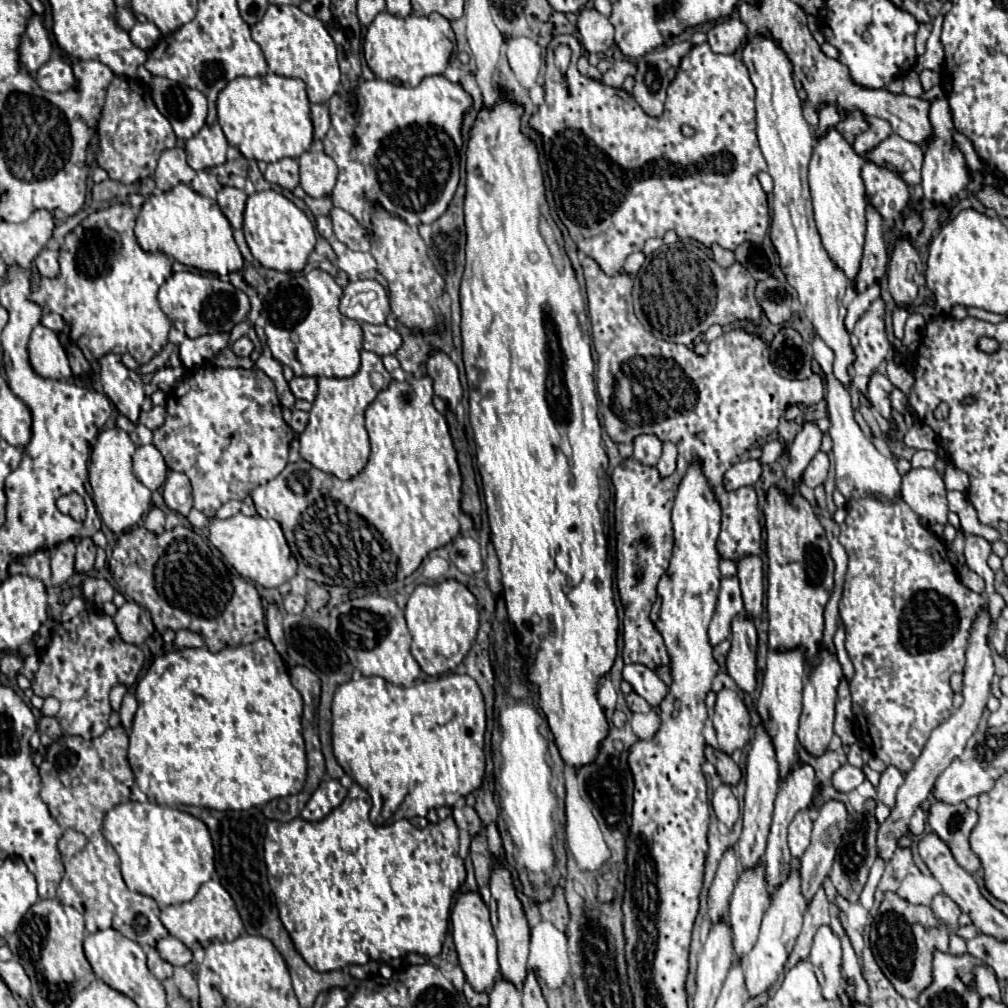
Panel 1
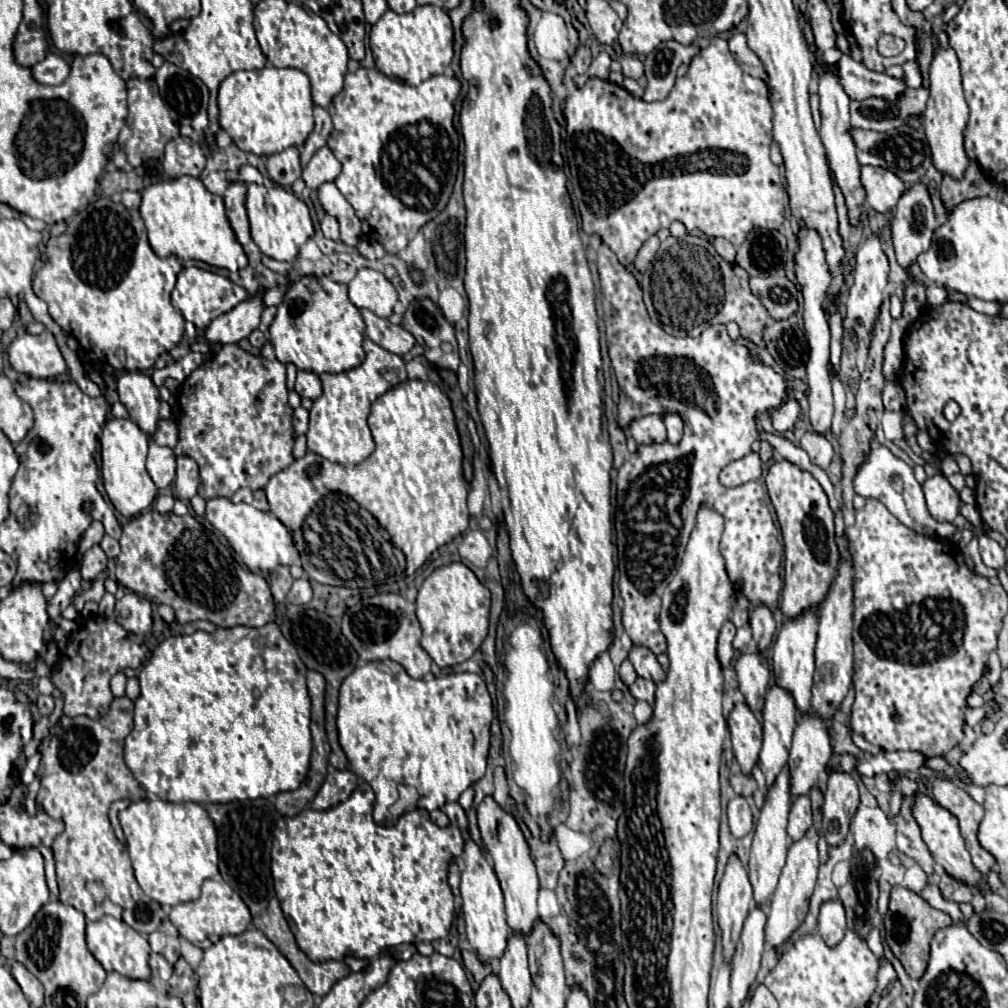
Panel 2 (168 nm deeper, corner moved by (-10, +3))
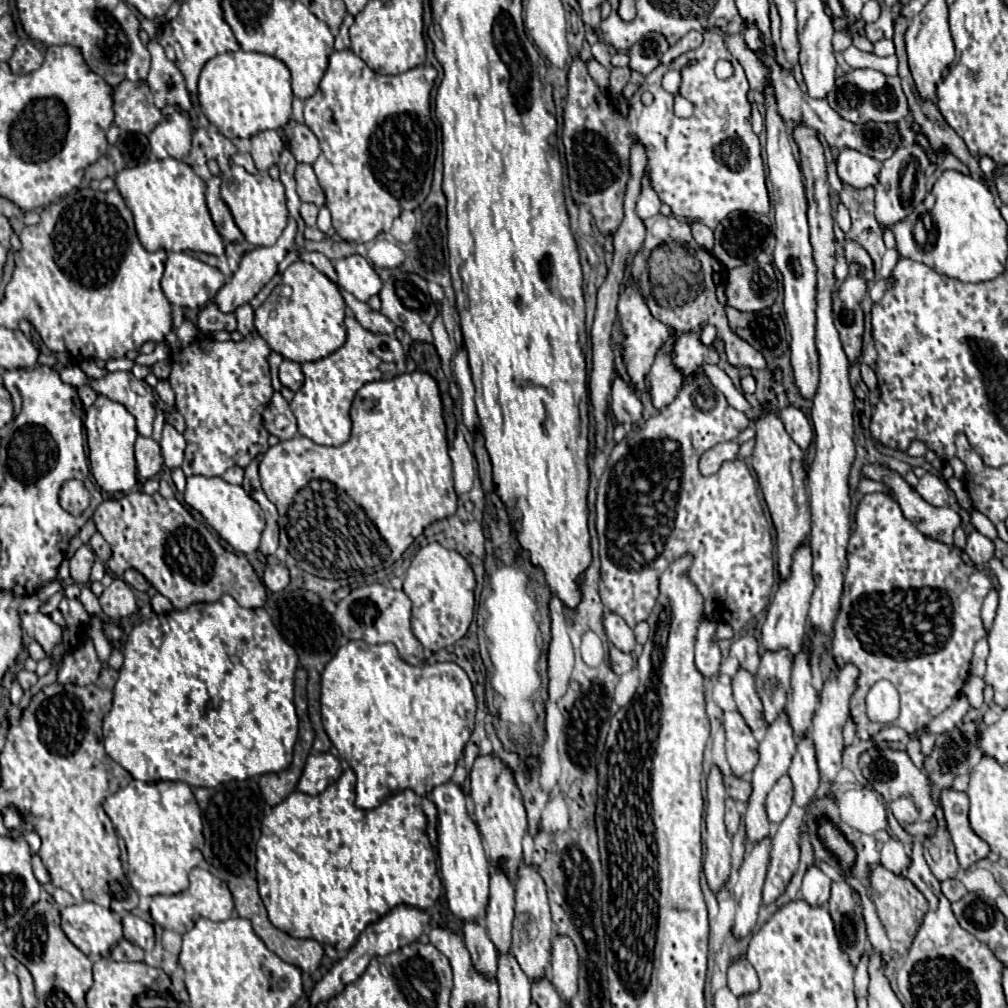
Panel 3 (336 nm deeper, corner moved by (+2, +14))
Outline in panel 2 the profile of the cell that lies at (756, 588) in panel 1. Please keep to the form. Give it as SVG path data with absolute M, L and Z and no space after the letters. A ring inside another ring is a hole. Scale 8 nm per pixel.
M758 607L754 609L754 613L750 615L750 627L752 627L752 635L754 635L754 645L760 653L764 653L770 643L772 643L772 635L776 631L776 623L772 613L766 607Z

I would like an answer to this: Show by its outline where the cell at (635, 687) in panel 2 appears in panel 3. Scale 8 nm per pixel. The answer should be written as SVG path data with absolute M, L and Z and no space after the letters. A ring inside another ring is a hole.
M610 646L610 658L612 658L612 670L622 676L626 672L630 672L634 668L634 656L632 654L624 654L620 650L616 650L614 646Z

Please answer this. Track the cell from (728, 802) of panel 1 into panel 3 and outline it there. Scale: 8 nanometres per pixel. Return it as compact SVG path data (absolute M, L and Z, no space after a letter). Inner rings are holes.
M728 796L726 798L726 830L728 830L728 834L732 836L738 830L738 826L740 826L740 814L736 810L734 800Z

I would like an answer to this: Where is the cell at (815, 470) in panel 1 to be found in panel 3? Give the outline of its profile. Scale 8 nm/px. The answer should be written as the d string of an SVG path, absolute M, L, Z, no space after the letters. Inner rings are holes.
M788 406L788 408L784 408L780 412L780 420L784 422L784 428L790 434L790 438L802 450L808 450L810 448L810 442L814 438L814 430L812 430L810 420L798 408L792 408L792 406Z

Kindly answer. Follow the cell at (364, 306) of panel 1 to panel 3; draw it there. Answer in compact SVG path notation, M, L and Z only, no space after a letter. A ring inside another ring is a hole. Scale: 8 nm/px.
M352 254L336 262L336 274L338 274L338 286L354 294L360 302L368 302L382 290L380 276L374 272L368 260L358 254Z

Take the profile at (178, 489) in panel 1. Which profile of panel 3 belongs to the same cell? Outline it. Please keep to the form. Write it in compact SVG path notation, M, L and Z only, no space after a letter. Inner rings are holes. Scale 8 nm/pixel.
M164 424L164 432L162 432L160 446L162 446L164 464L166 464L170 470L180 468L180 466L182 466L182 460L184 460L184 448L186 448L184 436L182 436L180 432L176 432L172 426Z

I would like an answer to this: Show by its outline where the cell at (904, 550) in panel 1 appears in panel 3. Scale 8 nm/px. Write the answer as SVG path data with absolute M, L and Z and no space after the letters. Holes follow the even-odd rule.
M876 492L876 494L866 494L860 504L858 504L858 510L856 510L856 528L850 536L850 544L848 544L848 570L846 570L846 596L842 596L842 606L840 606L840 614L836 618L836 626L834 626L834 640L832 640L832 658L834 658L834 666L836 670L844 668L846 664L854 664L858 670L860 670L860 676L856 680L856 690L850 698L850 718L854 720L856 724L856 736L861 740L867 740L876 734L884 724L876 724L876 722L870 722L868 716L866 716L866 704L864 704L864 698L866 698L866 692L878 682L878 680L890 680L896 688L898 688L898 694L900 694L900 704L902 704L902 710L900 710L900 718L896 718L892 724L894 726L900 726L904 728L908 734L912 730L918 730L920 726L928 724L932 718L936 718L938 714L942 714L952 702L954 698L960 694L966 678L968 678L968 668L970 668L970 660L972 660L972 652L974 652L974 644L986 634L984 626L982 626L982 618L980 618L980 608L982 608L982 600L986 598L988 590L992 588L992 582L990 578L980 572L978 568L974 566L966 566L962 562L962 558L958 556L958 550L954 546L946 546L938 540L932 540L924 534L920 534L916 530L916 526L912 526L912 522L908 522L902 514L902 510L896 506L896 502L892 502L892 498L888 498L888 494L884 492Z

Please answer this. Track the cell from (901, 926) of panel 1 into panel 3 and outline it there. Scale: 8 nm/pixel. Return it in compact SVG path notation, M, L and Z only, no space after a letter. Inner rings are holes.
M876 866L872 870L870 884L872 884L872 902L876 906L882 926L886 928L886 934L892 942L892 950L896 954L904 956L912 946L912 940L916 936L916 930L920 928L920 922L924 920L924 914L928 912L928 902L926 902L924 894L908 878L896 876L890 870L886 870L884 866Z

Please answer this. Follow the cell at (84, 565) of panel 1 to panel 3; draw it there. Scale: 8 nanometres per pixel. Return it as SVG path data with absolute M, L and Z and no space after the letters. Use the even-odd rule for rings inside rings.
M82 546L76 550L76 554L70 558L70 576L78 582L78 584L86 584L90 578L90 568L94 562L94 552L90 550L90 546Z

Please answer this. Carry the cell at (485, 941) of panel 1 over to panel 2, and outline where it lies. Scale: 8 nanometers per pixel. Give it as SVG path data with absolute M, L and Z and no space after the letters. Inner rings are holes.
M448 803L448 805L444 805L442 811L452 819L452 825L456 825L462 831L464 841L466 841L464 853L462 853L464 871L462 871L462 879L460 879L460 893L462 893L462 913L464 913L464 921L466 921L468 941L478 951L482 961L488 961L492 957L502 957L508 935L510 935L510 927L506 925L504 895L502 895L498 877L496 877L492 865L488 863L482 847L478 847L472 841L472 837L468 833L468 817L466 817L464 809L460 807L460 803Z

